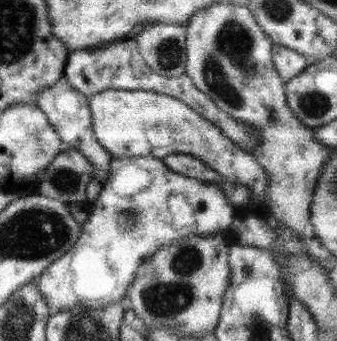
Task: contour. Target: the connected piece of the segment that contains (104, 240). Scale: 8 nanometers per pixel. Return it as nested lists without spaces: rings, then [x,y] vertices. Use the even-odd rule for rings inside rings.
[[[142,156],[142,157],[127,157],[119,158],[113,157],[111,160],[111,166],[109,166],[110,176],[105,182],[99,198],[95,200],[95,203],[90,205],[90,207],[85,207],[88,214],[88,220],[85,224],[81,224],[81,236],[79,240],[73,246],[73,249],[64,256],[61,256],[58,260],[55,260],[45,271],[38,277],[35,282],[39,293],[45,300],[47,300],[47,307],[50,309],[51,315],[65,311],[66,309],[76,308],[78,306],[83,306],[83,308],[95,309],[95,308],[106,308],[108,305],[114,304],[116,301],[126,300],[128,296],[128,291],[130,290],[131,284],[133,283],[138,267],[143,262],[147,261],[157,249],[161,246],[168,246],[172,244],[173,241],[181,239],[181,237],[187,237],[187,235],[209,235],[219,233],[221,231],[229,230],[233,219],[238,215],[239,211],[225,198],[223,190],[221,190],[219,184],[209,183],[208,181],[200,181],[188,176],[183,176],[182,174],[173,172],[166,164],[163,159],[155,158],[154,156]],[[170,194],[183,194],[187,202],[193,207],[195,222],[193,225],[182,228],[173,228],[173,217],[169,212],[167,207],[167,198]]]

